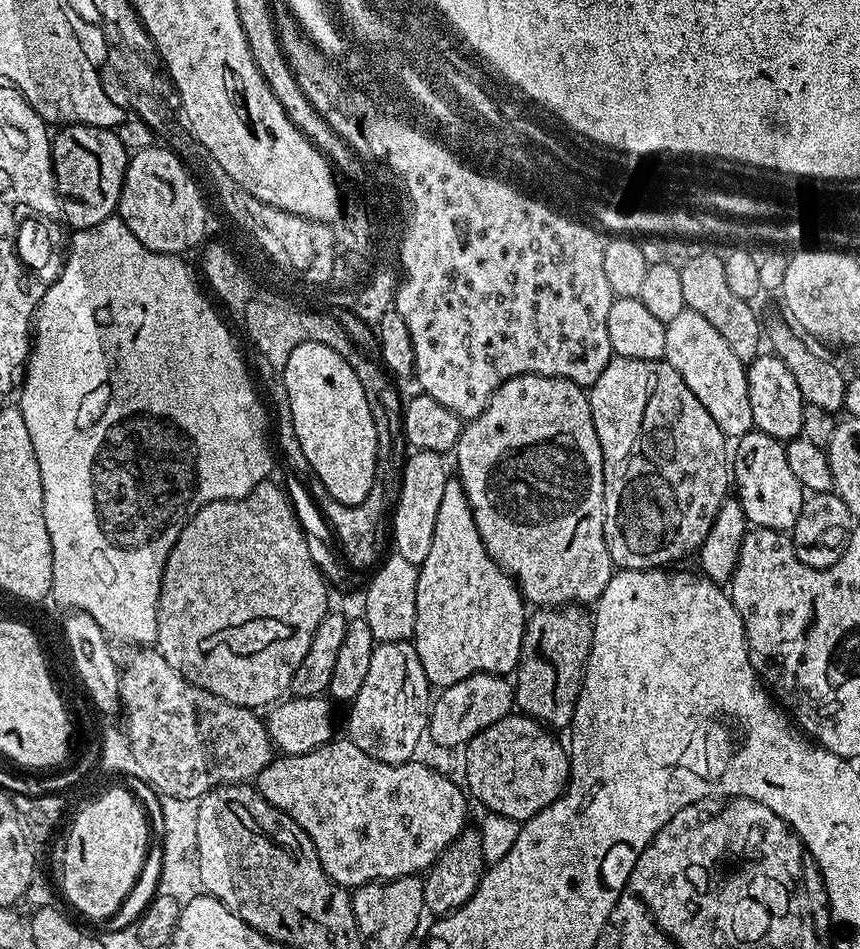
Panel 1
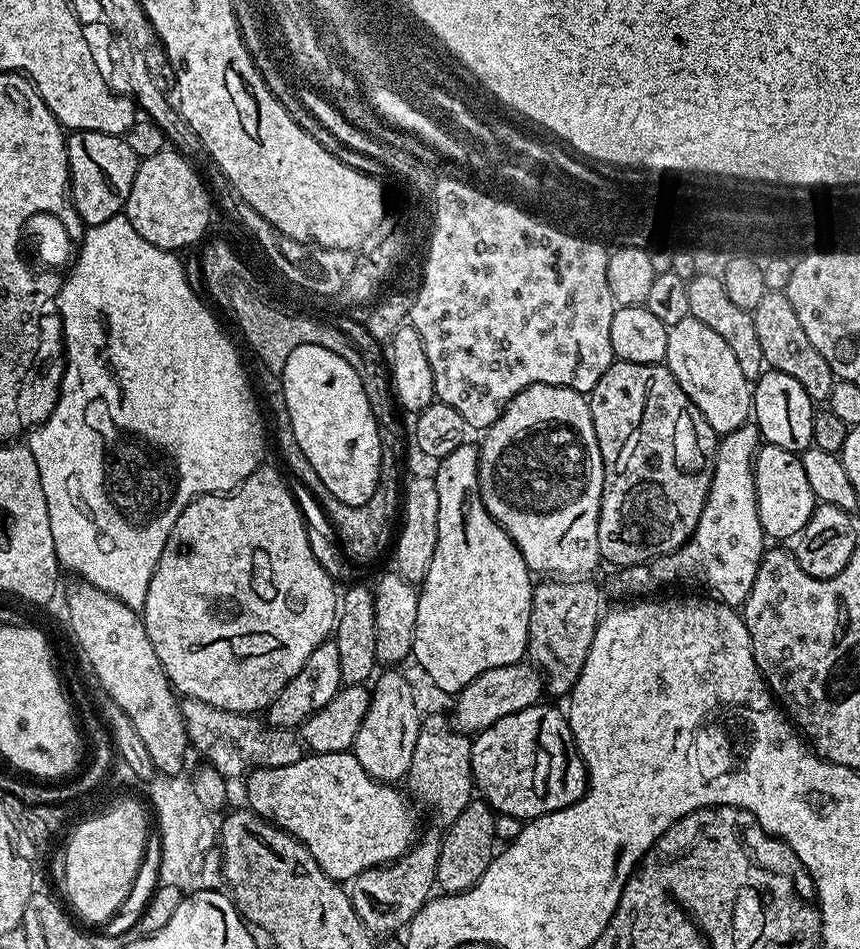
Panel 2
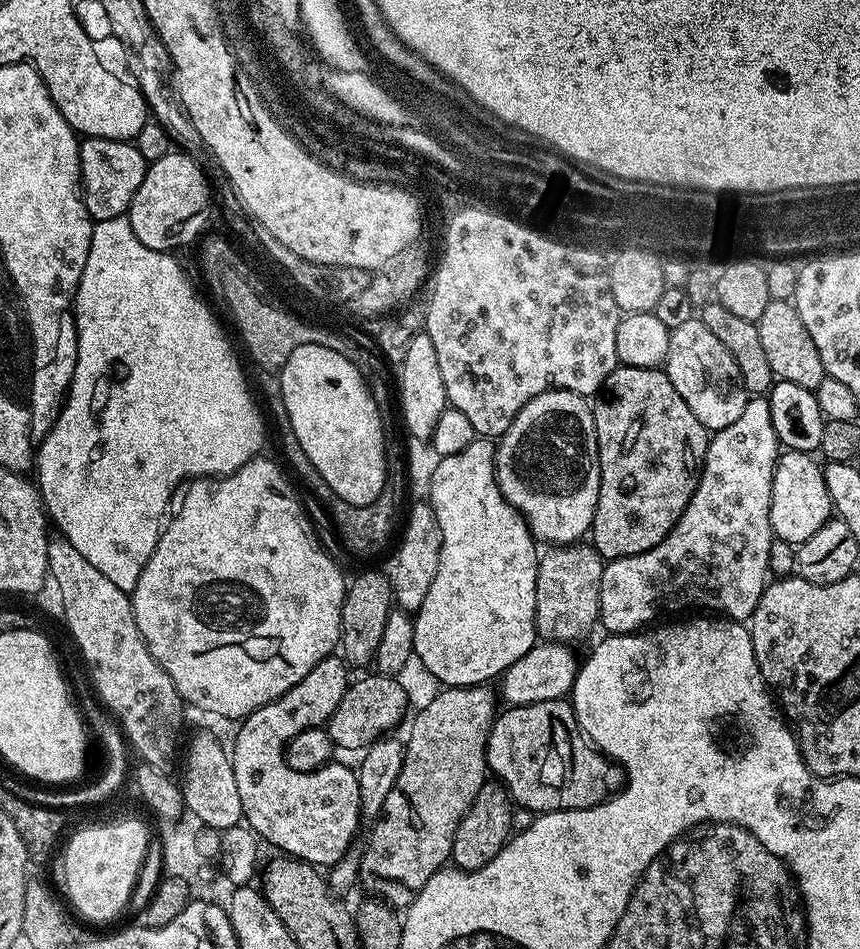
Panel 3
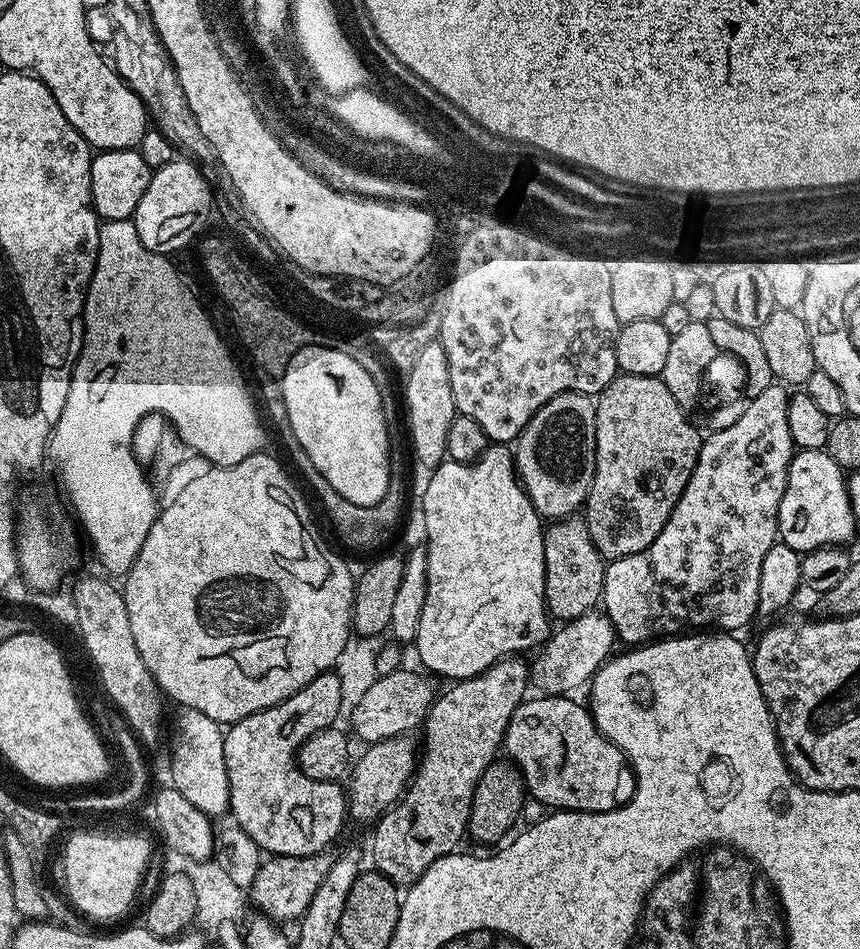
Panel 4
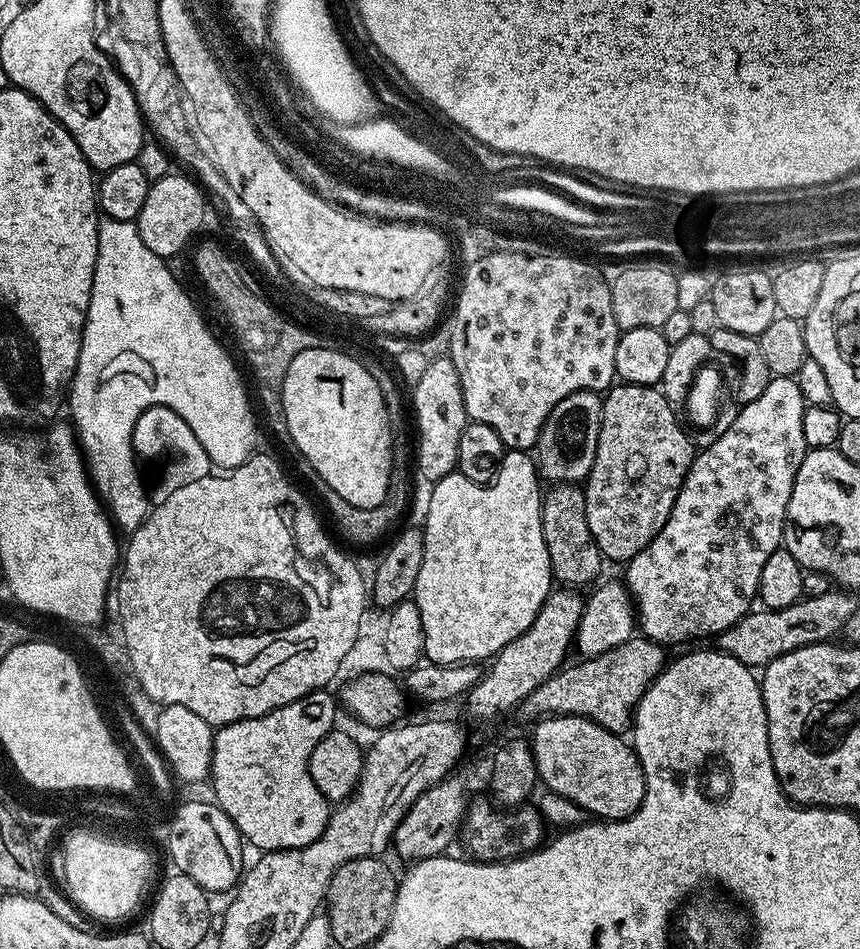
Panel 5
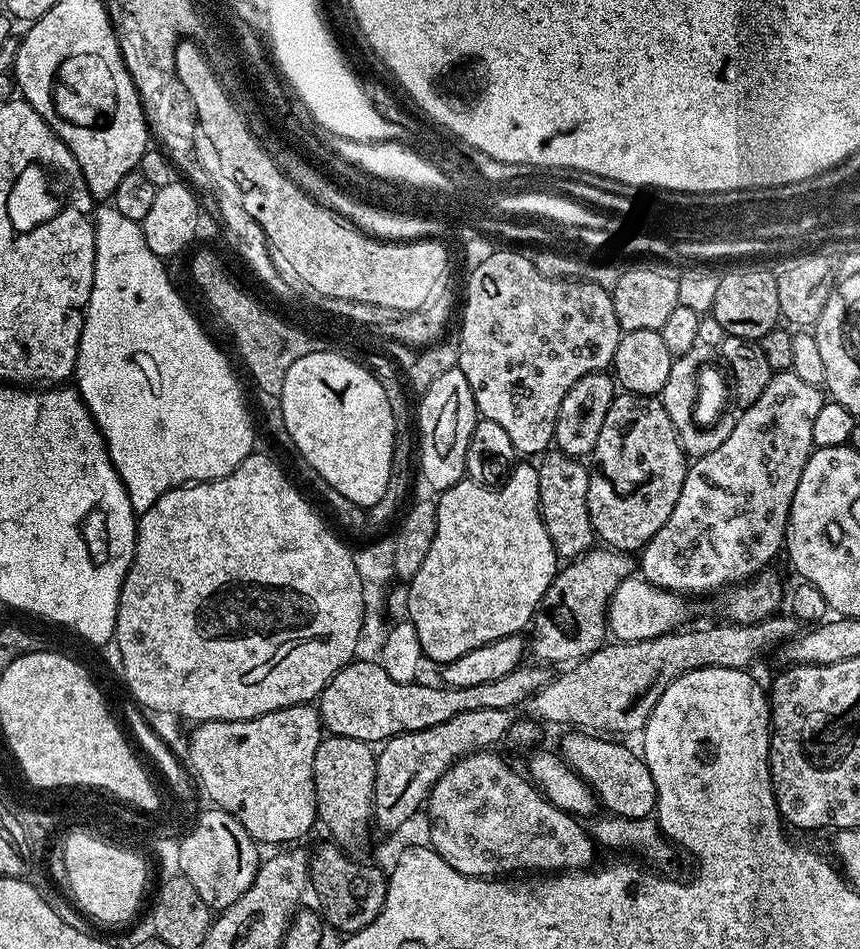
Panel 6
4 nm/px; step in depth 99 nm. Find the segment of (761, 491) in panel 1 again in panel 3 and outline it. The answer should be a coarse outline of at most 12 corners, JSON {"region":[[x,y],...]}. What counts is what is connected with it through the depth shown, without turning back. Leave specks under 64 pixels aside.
{"region":[[781,451],[770,498],[777,541],[806,542],[833,512],[821,461]]}

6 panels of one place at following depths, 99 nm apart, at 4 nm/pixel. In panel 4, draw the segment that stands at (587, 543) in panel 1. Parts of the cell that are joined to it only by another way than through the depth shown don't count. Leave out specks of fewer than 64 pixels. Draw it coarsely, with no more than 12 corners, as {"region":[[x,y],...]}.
{"region":[[591,395],[555,396],[514,441],[545,521],[585,507],[596,473]]}

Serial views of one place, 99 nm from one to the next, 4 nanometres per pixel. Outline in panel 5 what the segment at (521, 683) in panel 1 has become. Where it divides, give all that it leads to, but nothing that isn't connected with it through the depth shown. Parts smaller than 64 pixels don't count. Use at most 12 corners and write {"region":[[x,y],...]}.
{"region":[[552,484],[542,538],[552,575],[591,585],[602,557],[586,522],[584,489]]}

